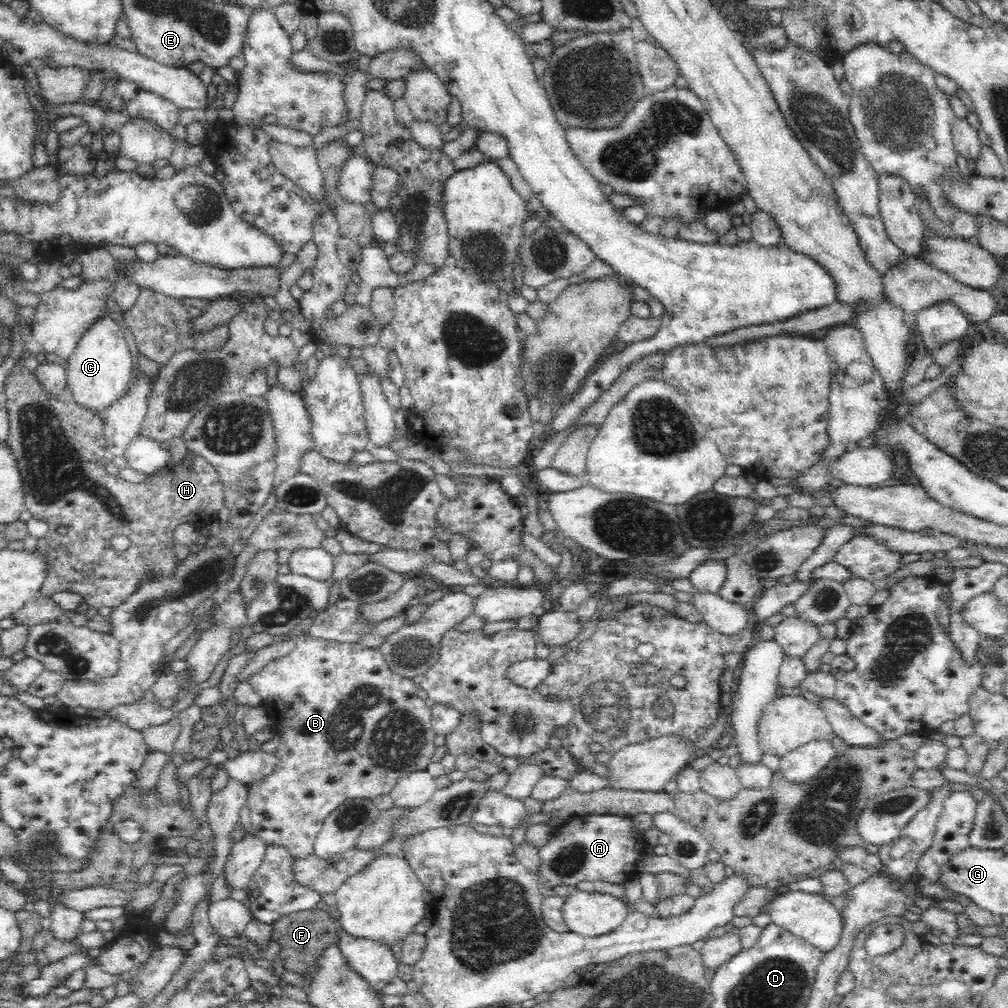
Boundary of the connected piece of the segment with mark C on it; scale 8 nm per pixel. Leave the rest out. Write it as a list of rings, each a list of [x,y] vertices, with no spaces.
[[[106,315],[82,336],[76,350],[67,359],[65,368],[68,392],[76,405],[100,414],[118,402],[116,400],[120,396],[124,396],[132,382],[132,356],[124,333],[111,317]]]

